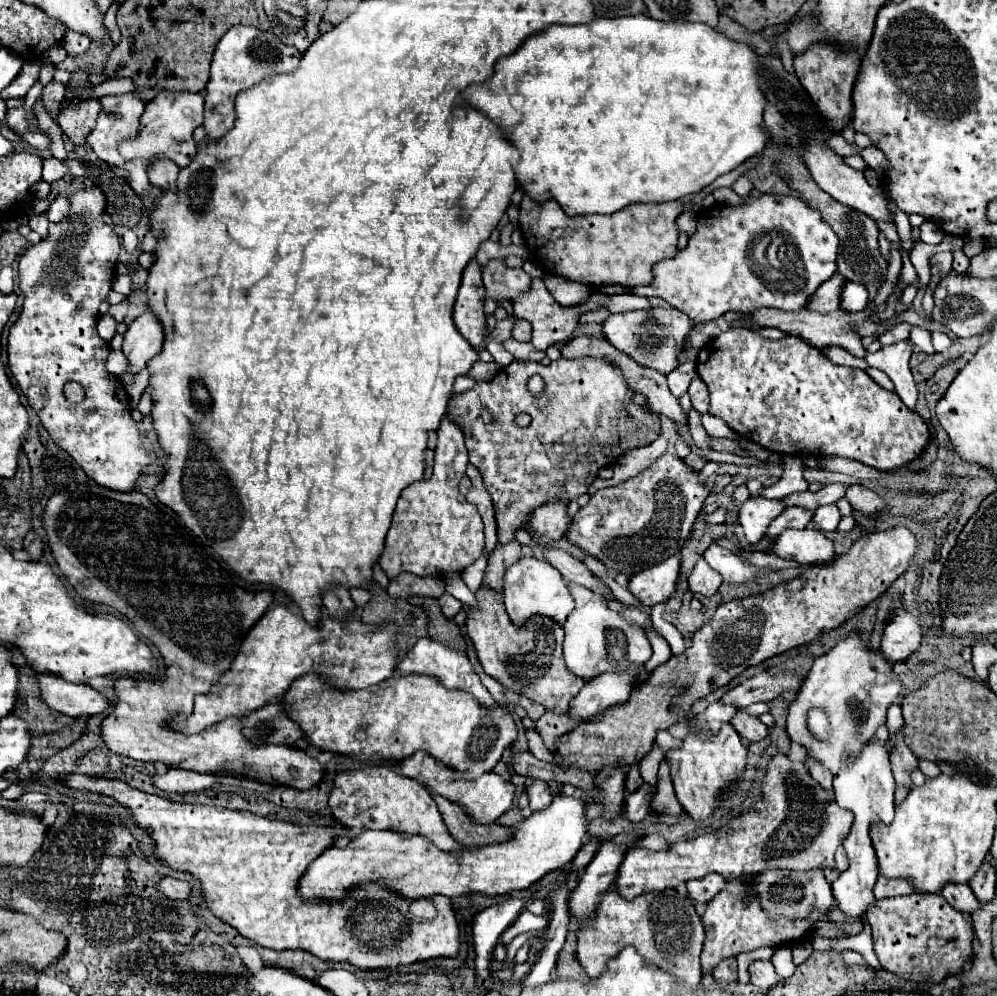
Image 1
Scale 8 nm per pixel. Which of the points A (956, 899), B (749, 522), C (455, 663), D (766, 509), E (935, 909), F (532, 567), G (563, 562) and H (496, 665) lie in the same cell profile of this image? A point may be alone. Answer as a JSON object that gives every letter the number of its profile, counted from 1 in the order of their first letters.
{"A":1,"B":2,"C":3,"D":2,"E":4,"F":5,"G":6,"H":7}

